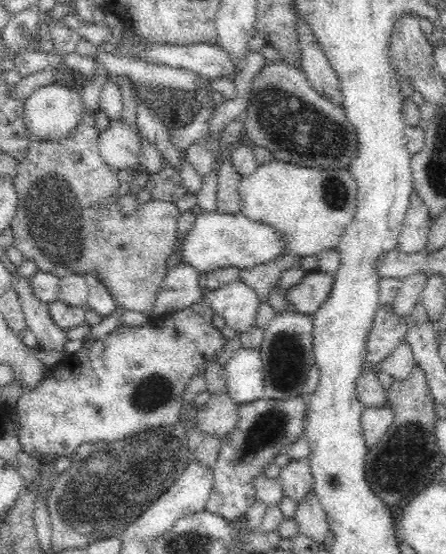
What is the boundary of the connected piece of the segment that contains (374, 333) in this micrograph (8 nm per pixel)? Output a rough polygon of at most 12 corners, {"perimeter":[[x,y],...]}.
{"perimeter":[[380,281],[380,307],[367,341],[374,366],[406,342],[411,313],[393,301],[401,281]]}

